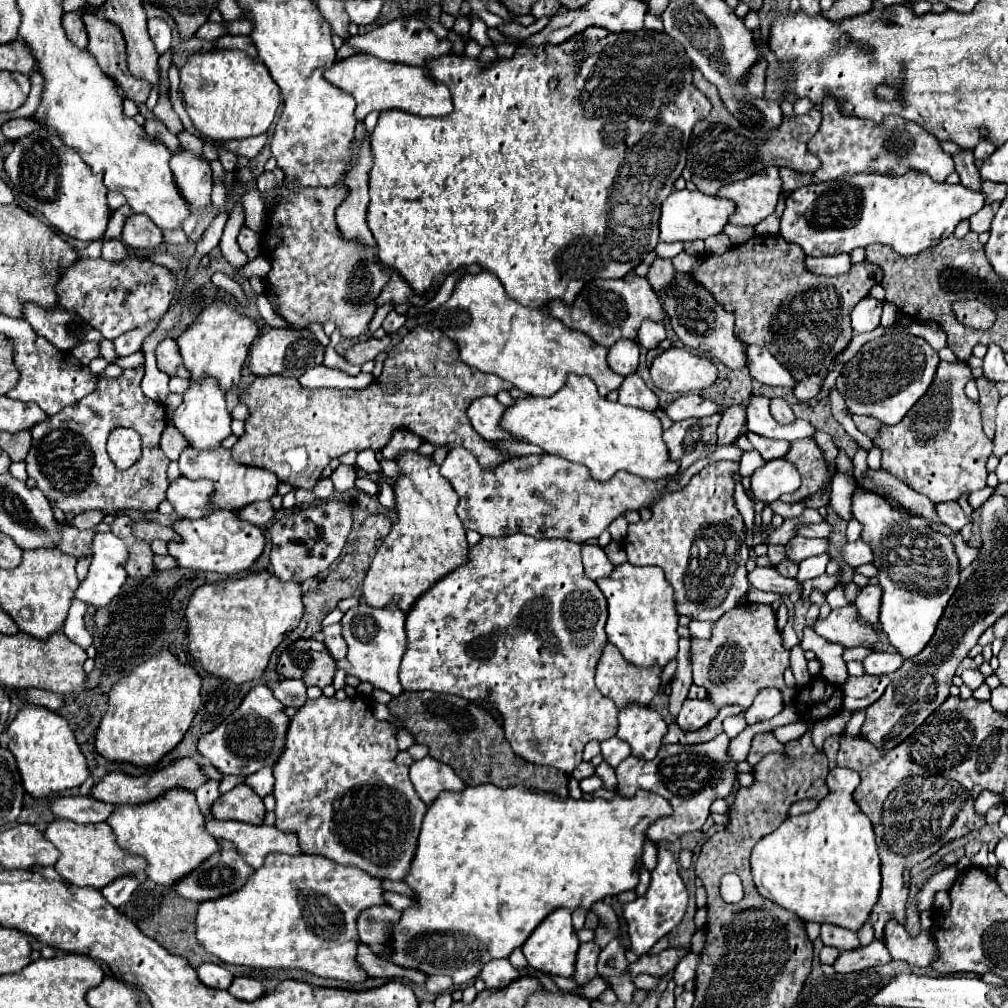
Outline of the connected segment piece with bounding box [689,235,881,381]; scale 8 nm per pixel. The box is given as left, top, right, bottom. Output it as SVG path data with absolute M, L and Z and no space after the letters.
M779 235L771 237L751 237L747 243L735 245L723 255L703 255L701 265L691 269L689 275L711 295L715 301L725 307L725 311L731 311L735 315L735 335L745 345L759 345L767 347L771 355L787 369L791 375L801 381L809 375L821 373L837 353L841 353L847 343L853 337L851 329L851 309L869 295L869 289L881 281L879 267L863 261L859 265L853 265L851 273L839 275L839 277L819 277L807 271L805 267L805 255L803 249L795 243L787 243Z

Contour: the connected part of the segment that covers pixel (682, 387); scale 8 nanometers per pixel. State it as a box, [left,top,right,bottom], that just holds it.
[651,347,717,393]

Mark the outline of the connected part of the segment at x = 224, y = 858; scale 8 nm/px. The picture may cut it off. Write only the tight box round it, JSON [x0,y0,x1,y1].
[175,839,253,903]

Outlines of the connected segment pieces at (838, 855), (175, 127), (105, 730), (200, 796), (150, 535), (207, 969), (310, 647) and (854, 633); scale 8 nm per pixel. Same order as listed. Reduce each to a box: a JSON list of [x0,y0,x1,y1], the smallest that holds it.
[[753,767,881,931],[153,93,183,135],[95,647,201,767],[195,779,219,821],[133,521,179,541],[197,963,233,989],[275,639,335,687],[811,605,877,647]]

